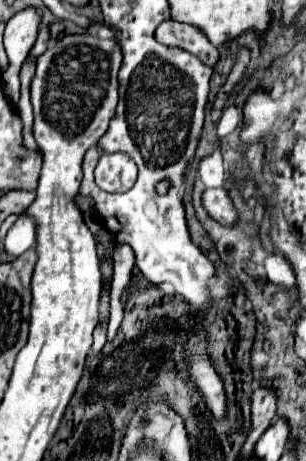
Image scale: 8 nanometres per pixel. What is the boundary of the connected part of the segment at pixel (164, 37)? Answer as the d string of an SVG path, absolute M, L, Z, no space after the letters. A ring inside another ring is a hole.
M165 20L155 30L155 38L159 38L161 44L177 46L177 48L191 52L193 56L203 60L203 64L207 64L209 68L215 68L219 62L217 48L213 48L213 44L207 42L203 32L195 30L193 26L185 26L185 24L173 22L173 20Z

